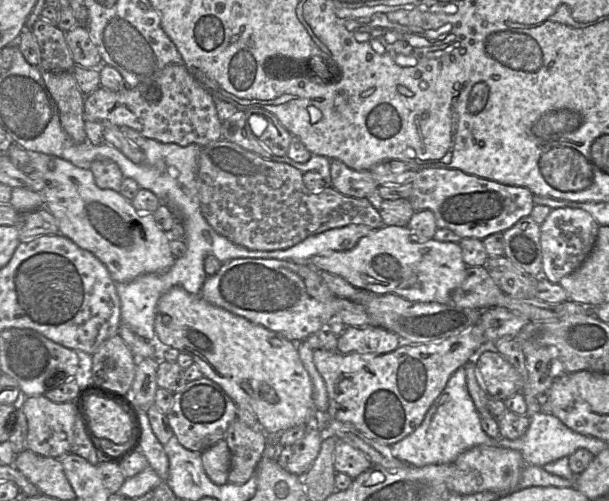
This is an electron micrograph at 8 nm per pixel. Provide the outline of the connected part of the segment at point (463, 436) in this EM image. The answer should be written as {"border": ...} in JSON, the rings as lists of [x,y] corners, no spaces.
{"border":[[[460,367],[450,377],[444,390],[433,402],[419,427],[413,433],[406,436],[402,440],[390,445],[390,450],[391,454],[394,457],[402,460],[404,463],[416,467],[422,467],[428,464],[452,463],[455,458],[458,457],[462,452],[474,446],[497,446],[497,441],[495,439],[500,438],[505,439],[501,436],[492,438],[488,436],[482,429],[481,415],[475,408],[475,405],[467,388],[465,367]]]}

